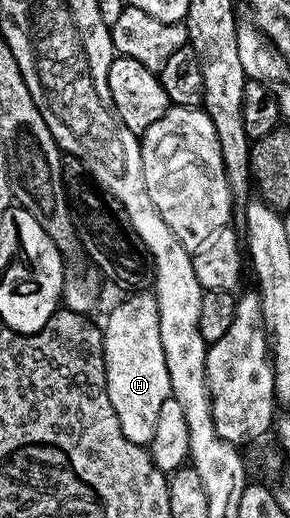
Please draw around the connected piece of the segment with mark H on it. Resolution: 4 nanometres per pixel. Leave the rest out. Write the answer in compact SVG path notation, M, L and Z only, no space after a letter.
M132 292L125 302L120 302L108 314L108 323L103 323L104 363L106 364L106 380L110 404L114 404L114 412L118 412L118 424L122 424L122 436L143 447L147 447L154 436L154 428L158 424L158 412L162 404L170 397L170 372L166 372L166 352L162 352L162 332L160 331L160 313L155 293Z

